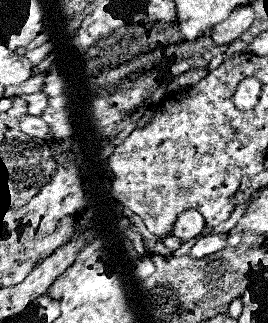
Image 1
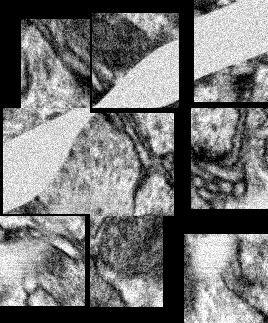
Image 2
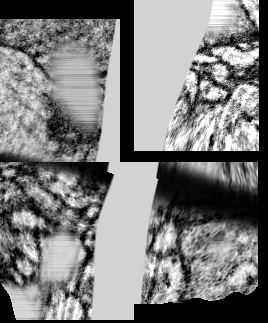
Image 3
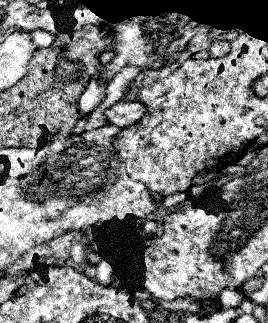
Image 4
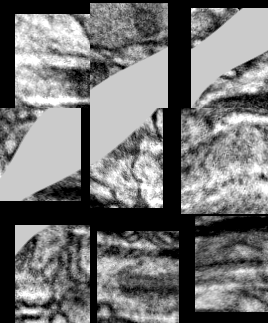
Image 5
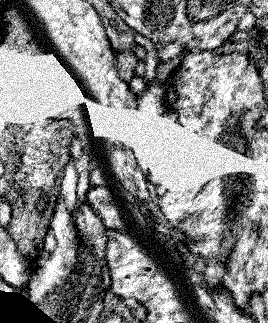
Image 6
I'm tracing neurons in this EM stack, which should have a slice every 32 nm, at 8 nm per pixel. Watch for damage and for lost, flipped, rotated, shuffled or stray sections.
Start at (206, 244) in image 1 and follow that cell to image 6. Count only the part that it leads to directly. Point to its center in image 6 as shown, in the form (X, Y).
(69, 181)

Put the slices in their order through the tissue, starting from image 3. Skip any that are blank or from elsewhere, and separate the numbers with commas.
3, 6, 5, 4, 2, 1

